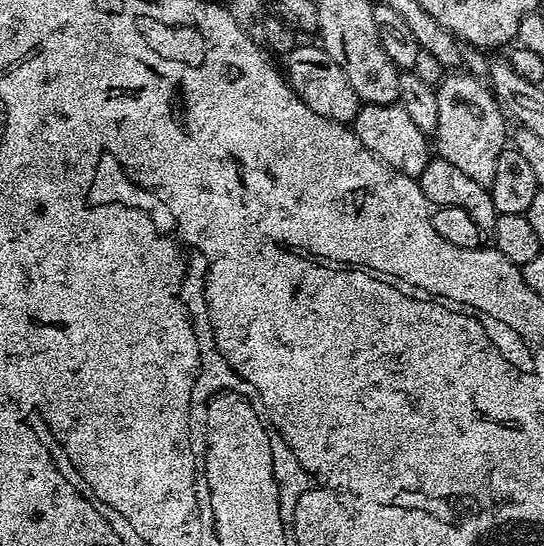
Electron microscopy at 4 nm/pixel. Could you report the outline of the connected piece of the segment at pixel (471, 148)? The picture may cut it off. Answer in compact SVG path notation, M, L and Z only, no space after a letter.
M448 72L436 86L436 133L434 135L435 153L450 164L455 164L470 180L478 180L478 184L491 187L494 180L494 167L498 164L498 156L506 148L506 115L496 103L496 96L489 85L482 79L476 79L467 72Z

